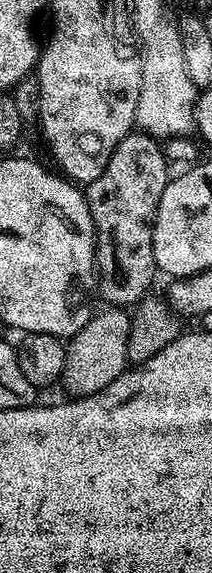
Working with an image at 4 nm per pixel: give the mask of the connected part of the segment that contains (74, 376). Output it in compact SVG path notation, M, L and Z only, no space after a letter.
M103 307L94 317L66 342L67 354L63 368L62 384L67 384L68 394L88 397L100 393L113 379L117 379L129 368L127 360L131 313L123 307Z

